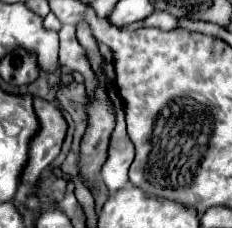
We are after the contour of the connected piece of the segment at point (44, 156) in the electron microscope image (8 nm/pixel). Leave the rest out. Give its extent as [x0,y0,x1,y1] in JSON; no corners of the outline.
[21,96,67,182]

